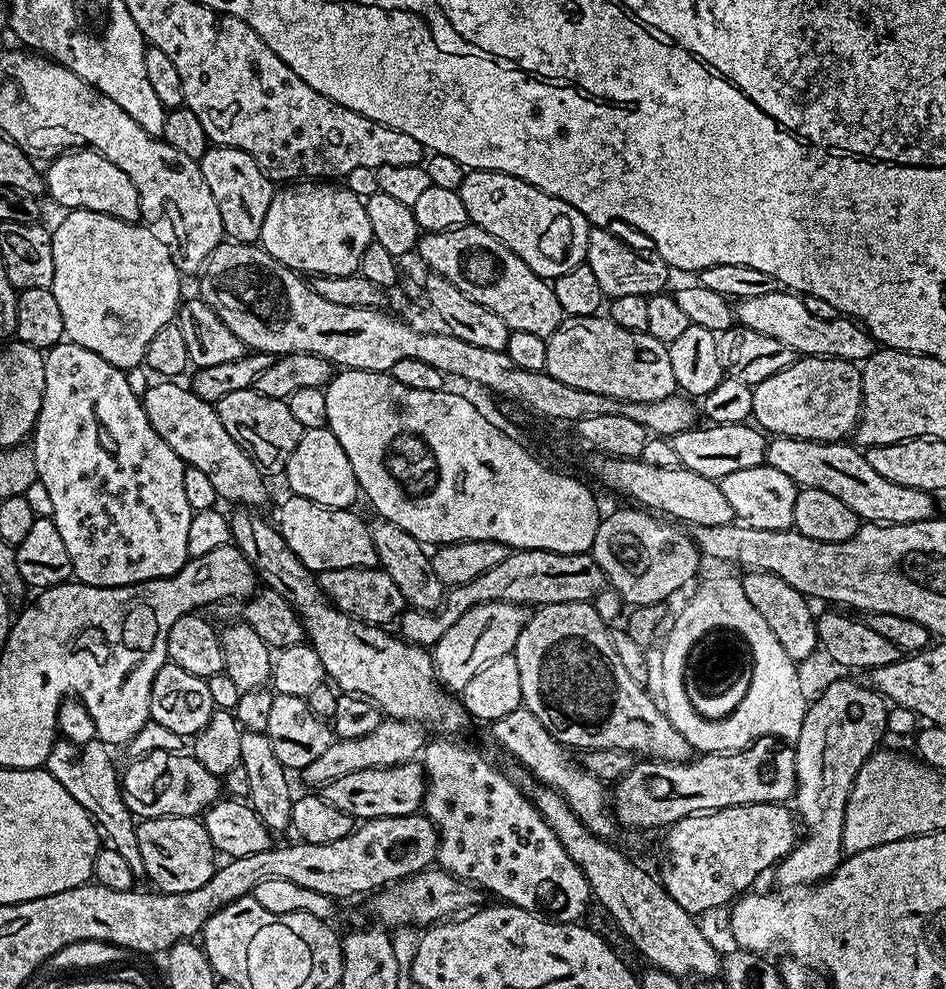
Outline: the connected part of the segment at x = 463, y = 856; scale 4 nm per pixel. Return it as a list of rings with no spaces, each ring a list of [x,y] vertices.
[[[436,738],[436,741],[429,743],[422,752],[422,763],[424,765],[424,774],[428,781],[428,789],[424,792],[423,815],[428,817],[428,821],[434,825],[436,831],[440,833],[440,845],[436,847],[436,860],[443,871],[449,872],[452,876],[457,876],[460,880],[466,880],[470,884],[476,885],[477,888],[485,893],[493,892],[493,897],[499,898],[505,904],[512,904],[515,908],[521,908],[527,912],[534,912],[544,918],[551,918],[562,924],[583,921],[585,918],[584,911],[588,908],[588,900],[593,899],[592,888],[588,885],[588,880],[582,874],[582,870],[566,854],[562,842],[550,830],[550,826],[540,817],[540,812],[536,805],[528,799],[522,791],[519,783],[515,779],[511,780],[508,776],[503,776],[482,753],[476,748],[471,748],[468,744],[455,744],[452,738]]]

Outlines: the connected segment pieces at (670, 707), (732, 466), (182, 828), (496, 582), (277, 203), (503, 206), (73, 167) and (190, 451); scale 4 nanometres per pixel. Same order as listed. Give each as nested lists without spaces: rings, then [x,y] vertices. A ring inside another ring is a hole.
[[[720,576],[717,580],[706,581],[701,586],[700,593],[684,609],[676,612],[674,630],[671,631],[664,648],[659,649],[658,656],[660,656],[660,692],[664,695],[663,710],[670,718],[674,730],[678,730],[678,734],[682,734],[682,738],[686,738],[686,742],[690,742],[690,746],[697,753],[743,752],[749,744],[764,736],[775,736],[785,742],[795,742],[798,738],[804,715],[810,704],[802,696],[801,683],[798,682],[797,661],[792,660],[790,654],[786,654],[786,650],[782,650],[778,638],[774,638],[774,630],[766,626],[766,618],[762,618],[762,614],[758,614],[758,610],[750,606],[750,598],[746,598],[737,577]],[[712,624],[736,624],[736,628],[740,628],[740,632],[744,632],[744,636],[752,640],[752,648],[756,648],[756,684],[764,684],[764,712],[752,712],[752,708],[740,708],[740,712],[736,712],[732,720],[724,718],[724,724],[708,724],[706,718],[696,720],[696,712],[688,708],[688,700],[684,700],[684,688],[680,688],[680,668],[687,668],[684,664],[686,659],[684,652],[694,652],[697,645],[701,643],[700,632],[704,632],[704,628],[712,631]]]
[[[748,422],[708,424],[703,426],[704,428],[700,427],[693,426],[671,437],[681,465],[694,470],[694,474],[702,474],[706,478],[719,482],[726,474],[734,474],[734,470],[750,470],[754,466],[765,463],[766,436],[759,427]]]
[[[159,816],[149,820],[140,820],[136,826],[139,849],[145,862],[145,877],[152,879],[159,891],[182,894],[190,890],[198,890],[198,886],[206,886],[218,867],[218,853],[210,842],[210,834],[206,834],[203,819],[194,816]]]
[[[537,548],[512,550],[509,551],[508,557],[505,560],[498,562],[498,566],[490,566],[490,570],[478,574],[478,578],[474,578],[465,584],[449,587],[444,598],[444,603],[435,612],[405,611],[399,617],[398,625],[400,624],[400,629],[398,629],[398,632],[410,644],[435,646],[438,638],[442,638],[442,634],[446,634],[446,630],[450,630],[450,626],[454,626],[454,622],[458,622],[458,618],[462,618],[462,614],[466,614],[466,610],[470,610],[479,604],[485,604],[494,600],[502,600],[511,604],[523,604],[525,606],[565,604],[566,602],[592,602],[597,599],[595,596],[603,588],[606,588],[606,579],[602,566],[598,566],[598,562],[587,552],[558,554],[557,552],[538,550]]]
[[[292,182],[273,191],[259,247],[301,274],[351,276],[359,273],[366,246],[374,243],[364,200],[336,182]]]
[[[481,168],[465,171],[458,191],[469,221],[486,234],[494,234],[543,280],[554,281],[587,261],[590,225],[570,202],[562,202],[522,178]]]
[[[68,150],[57,155],[43,173],[42,179],[46,185],[47,195],[52,195],[56,204],[61,204],[64,210],[85,208],[98,214],[113,216],[119,220],[140,220],[140,203],[138,190],[134,190],[134,182],[114,162],[110,162],[102,154],[91,150]]]
[[[180,382],[156,383],[160,384],[143,389],[142,403],[146,418],[150,418],[150,426],[154,426],[162,442],[166,442],[187,467],[202,470],[202,474],[210,478],[221,501],[233,500],[236,506],[260,506],[256,504],[268,496],[265,477],[243,446],[226,434],[226,426],[222,426],[215,407],[197,396],[191,387],[183,388]]]

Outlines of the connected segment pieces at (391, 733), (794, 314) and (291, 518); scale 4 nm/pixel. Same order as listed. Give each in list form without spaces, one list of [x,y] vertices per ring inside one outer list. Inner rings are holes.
[[[391,718],[381,719],[380,725],[362,738],[333,739],[332,744],[327,746],[314,762],[303,768],[302,776],[308,784],[323,786],[334,778],[342,778],[342,774],[354,774],[354,770],[405,764],[408,760],[416,760],[421,755],[426,744],[424,735],[426,735],[425,729],[419,724]]]
[[[777,290],[762,294],[758,298],[739,301],[735,305],[734,316],[743,327],[758,330],[758,334],[767,334],[770,338],[778,338],[778,342],[790,346],[790,350],[794,350],[801,357],[827,356],[834,360],[863,362],[878,348],[863,324],[852,318],[814,318],[814,314],[806,310],[803,299],[791,290]]]
[[[291,494],[285,495],[285,500],[280,504],[280,513],[274,517],[275,523],[280,529],[282,538],[298,554],[298,558],[311,572],[317,574],[330,570],[342,570],[343,568],[374,568],[377,567],[376,551],[372,541],[371,527],[360,516],[355,516],[355,511],[346,508],[331,508],[322,506],[318,502],[310,502],[310,498],[302,498]]]

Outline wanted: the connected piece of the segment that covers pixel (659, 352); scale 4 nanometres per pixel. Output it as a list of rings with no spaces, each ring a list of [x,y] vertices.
[[[597,314],[594,316],[569,316],[565,318],[558,326],[558,330],[554,330],[554,334],[547,337],[548,345],[546,346],[546,370],[554,378],[558,378],[558,382],[566,382],[566,386],[578,386],[578,390],[594,390],[594,394],[602,394],[609,396],[615,400],[628,400],[630,402],[650,402],[651,400],[661,400],[667,396],[673,395],[677,391],[676,379],[674,378],[674,369],[670,366],[670,354],[668,353],[668,344],[659,341],[647,332],[635,332],[634,330],[626,330],[622,326],[618,326],[613,320],[608,319],[607,315]]]

